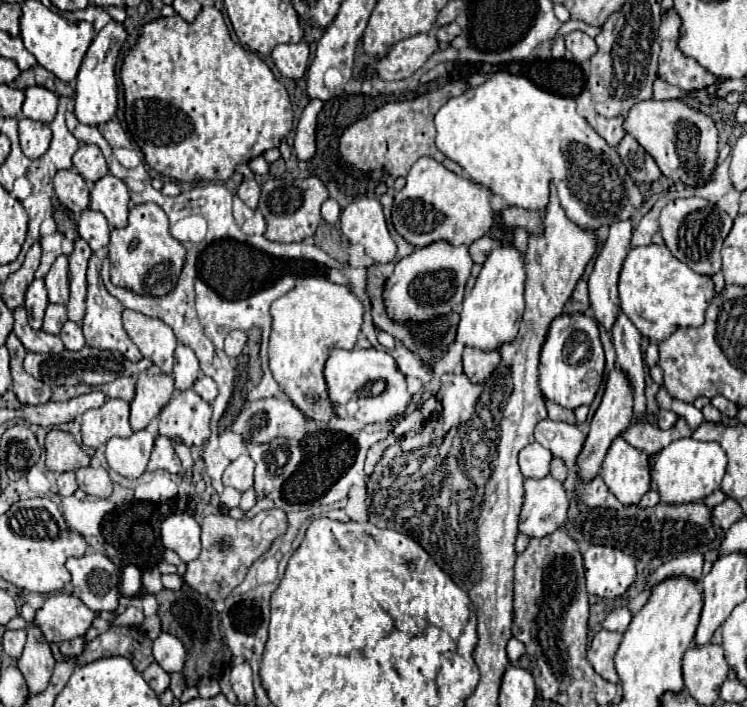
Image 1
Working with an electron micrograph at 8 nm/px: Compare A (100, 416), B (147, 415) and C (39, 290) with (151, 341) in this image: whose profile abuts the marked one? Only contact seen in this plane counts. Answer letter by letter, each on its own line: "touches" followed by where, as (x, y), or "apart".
A: apart
B: touches (162, 370)
C: apart

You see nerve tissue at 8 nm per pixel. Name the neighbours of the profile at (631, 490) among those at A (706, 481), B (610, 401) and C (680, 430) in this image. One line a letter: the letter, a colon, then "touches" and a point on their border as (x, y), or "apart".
A: touches (649, 472)
B: touches (606, 453)
C: touches (634, 447)

